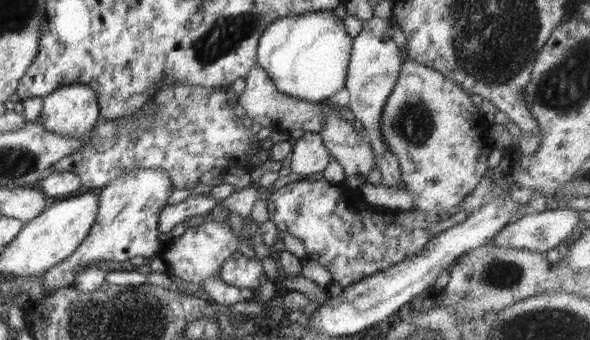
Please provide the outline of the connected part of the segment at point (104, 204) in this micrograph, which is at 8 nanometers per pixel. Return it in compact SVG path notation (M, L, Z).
M139 168L123 172L99 190L99 211L95 225L91 225L89 235L67 259L43 273L41 288L43 295L51 294L59 286L73 286L74 273L90 268L100 261L128 261L136 255L151 257L161 250L159 242L159 211L167 205L173 193L173 182L169 174L161 169Z

